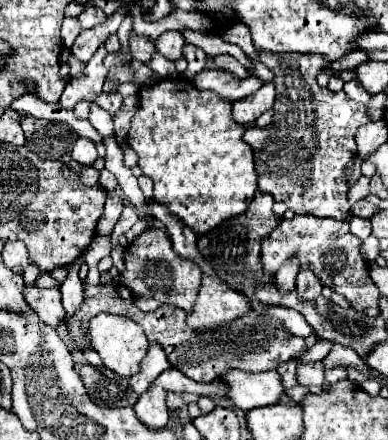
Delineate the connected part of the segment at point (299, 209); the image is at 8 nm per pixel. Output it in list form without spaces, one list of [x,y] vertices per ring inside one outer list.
[[[262,53],[260,61],[268,65],[276,79],[276,103],[274,103],[274,117],[272,123],[264,129],[260,127],[248,127],[244,133],[244,141],[254,149],[256,157],[256,173],[258,173],[258,189],[264,193],[270,193],[274,201],[282,201],[292,209],[296,215],[310,213],[314,217],[332,217],[332,219],[346,219],[350,205],[346,199],[348,185],[346,185],[346,173],[344,169],[356,155],[356,141],[354,135],[360,125],[368,123],[366,107],[358,105],[356,101],[350,101],[346,93],[338,91],[332,93],[318,85],[316,75],[320,67],[314,67],[310,63],[310,57],[296,55],[296,53]]]

